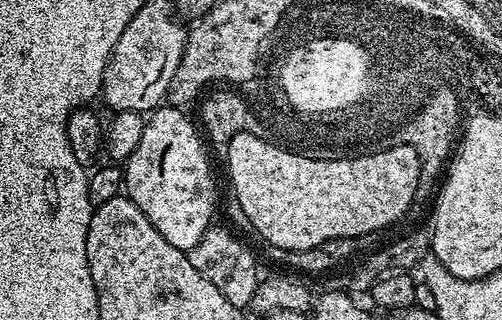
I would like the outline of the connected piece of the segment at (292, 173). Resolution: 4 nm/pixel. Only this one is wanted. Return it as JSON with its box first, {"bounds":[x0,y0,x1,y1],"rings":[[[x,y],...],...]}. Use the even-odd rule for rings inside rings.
{"bounds":[227,129,419,251],"rings":[[[246,129],[239,131],[227,143],[227,175],[235,190],[235,199],[251,227],[267,243],[279,251],[304,251],[334,239],[358,240],[359,235],[371,235],[391,227],[403,214],[411,211],[413,192],[419,187],[415,174],[415,148],[397,145],[355,158],[317,160],[283,154],[271,142],[250,136]]]}

